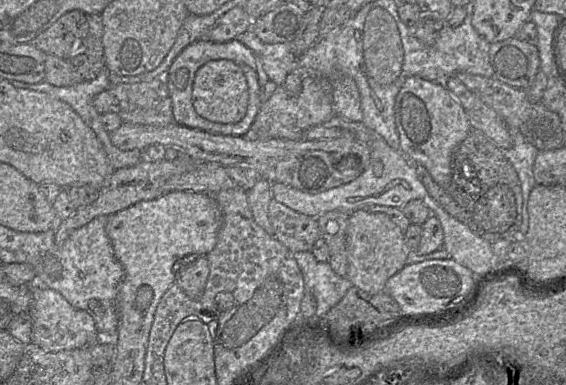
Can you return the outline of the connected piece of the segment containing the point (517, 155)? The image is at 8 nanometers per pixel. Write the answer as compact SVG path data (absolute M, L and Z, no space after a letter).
M509 128L512 138L512 147L503 150L507 160L513 165L518 174L522 188L522 223L519 235L526 235L529 228L528 202L533 188L537 185L533 167L538 154L538 149L527 142L522 133L517 128Z

